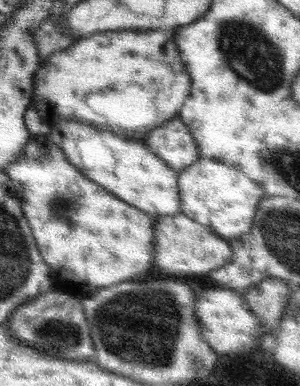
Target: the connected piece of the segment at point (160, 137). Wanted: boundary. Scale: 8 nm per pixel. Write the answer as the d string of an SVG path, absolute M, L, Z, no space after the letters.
M179 117L155 127L143 141L151 152L178 172L201 158L191 130Z

